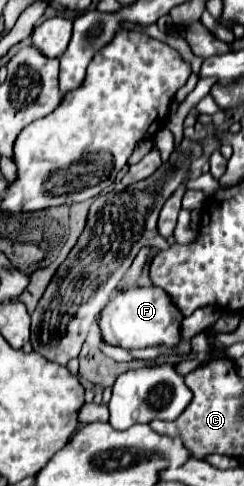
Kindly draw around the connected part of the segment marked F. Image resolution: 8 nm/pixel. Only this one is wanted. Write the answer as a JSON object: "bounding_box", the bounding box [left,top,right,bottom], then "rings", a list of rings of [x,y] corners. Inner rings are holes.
{"bounding_box":[100,287,182,349],"rings":[[[130,287],[118,293],[106,309],[100,313],[100,329],[106,343],[118,345],[122,349],[140,349],[140,347],[154,347],[166,345],[174,349],[182,343],[182,313],[174,305],[172,297],[166,295],[164,289],[158,287]]]}

